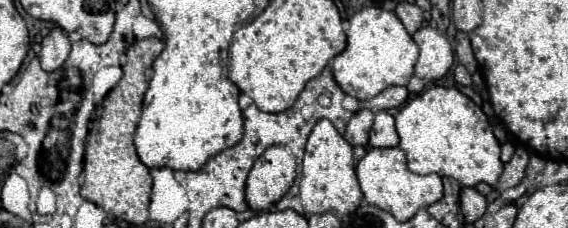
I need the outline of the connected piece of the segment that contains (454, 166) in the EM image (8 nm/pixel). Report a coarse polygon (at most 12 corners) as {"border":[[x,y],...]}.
{"border":[[435,85],[396,131],[412,173],[496,187],[500,143],[482,109]]}

